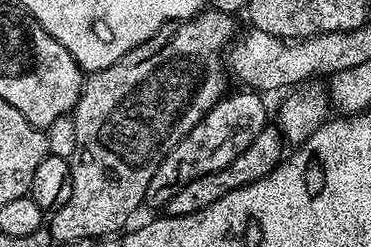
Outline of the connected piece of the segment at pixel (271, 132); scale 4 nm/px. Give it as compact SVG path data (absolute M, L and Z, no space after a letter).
M278 125L264 126L261 132L257 132L253 144L249 144L249 148L245 148L245 152L241 152L241 156L237 156L237 160L233 160L233 164L225 164L225 168L217 168L217 172L197 176L197 180L185 184L185 188L181 188L181 192L177 192L177 196L173 196L173 200L169 200L169 204L165 208L166 217L193 216L193 212L201 212L205 208L209 208L209 204L217 204L217 200L221 200L221 196L229 196L229 192L237 192L237 188L245 188L245 184L253 184L257 180L269 176L269 172L278 168L279 163L285 157L283 146L285 147L285 139L283 131L279 129Z

